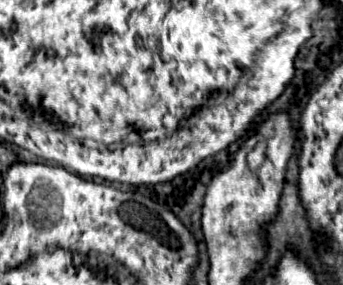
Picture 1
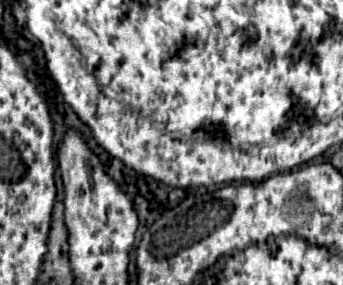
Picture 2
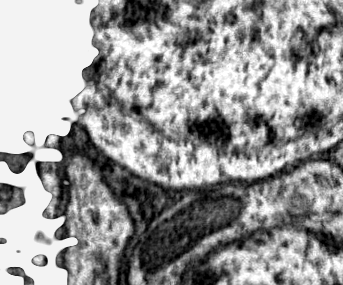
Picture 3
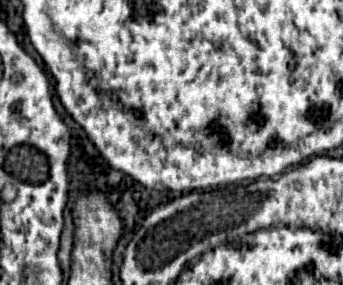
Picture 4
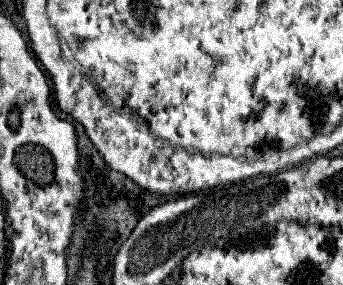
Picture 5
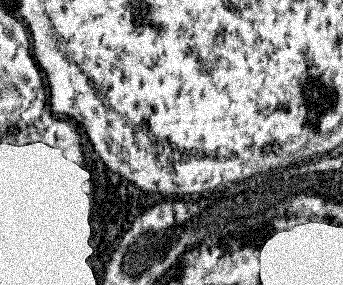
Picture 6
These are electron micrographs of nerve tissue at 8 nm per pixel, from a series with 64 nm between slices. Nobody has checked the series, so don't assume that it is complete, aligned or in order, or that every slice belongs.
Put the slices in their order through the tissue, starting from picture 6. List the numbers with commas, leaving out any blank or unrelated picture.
6, 5, 4, 3, 2, 1

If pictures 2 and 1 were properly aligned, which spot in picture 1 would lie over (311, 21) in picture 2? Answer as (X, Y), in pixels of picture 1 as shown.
(34, 24)

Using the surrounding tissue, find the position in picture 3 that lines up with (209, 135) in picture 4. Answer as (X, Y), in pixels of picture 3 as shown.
(208, 134)

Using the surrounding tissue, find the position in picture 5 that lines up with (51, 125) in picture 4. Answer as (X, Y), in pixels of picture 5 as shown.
(51, 125)

